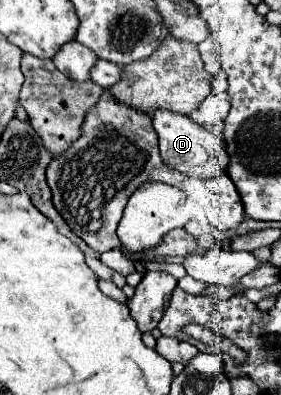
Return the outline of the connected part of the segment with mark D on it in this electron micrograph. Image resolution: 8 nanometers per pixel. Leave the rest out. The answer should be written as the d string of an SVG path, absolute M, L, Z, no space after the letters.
M155 109L153 111L153 129L159 135L159 149L161 149L161 155L163 155L163 161L167 163L167 167L177 169L191 177L211 177L211 175L217 175L219 171L227 169L229 157L223 147L223 141L219 137L215 137L211 131L207 131L205 127L191 121L187 115Z

